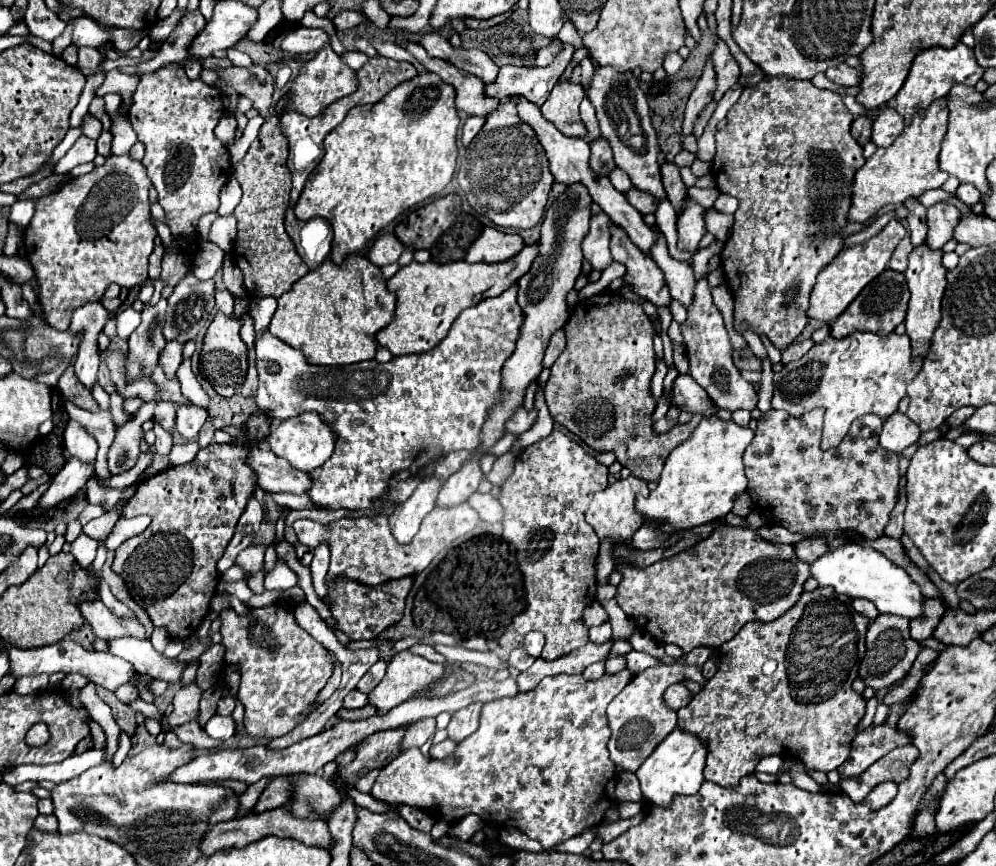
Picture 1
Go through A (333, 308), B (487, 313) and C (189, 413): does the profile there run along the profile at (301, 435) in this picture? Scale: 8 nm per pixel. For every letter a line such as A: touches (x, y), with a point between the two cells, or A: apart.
A: apart
B: touches (325, 423)
C: apart

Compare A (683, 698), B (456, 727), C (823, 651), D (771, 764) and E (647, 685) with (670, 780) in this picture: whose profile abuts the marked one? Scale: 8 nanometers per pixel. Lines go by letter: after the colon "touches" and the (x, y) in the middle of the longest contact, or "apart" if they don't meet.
A: apart
B: apart
C: touches (703, 743)
D: apart
E: touches (654, 749)

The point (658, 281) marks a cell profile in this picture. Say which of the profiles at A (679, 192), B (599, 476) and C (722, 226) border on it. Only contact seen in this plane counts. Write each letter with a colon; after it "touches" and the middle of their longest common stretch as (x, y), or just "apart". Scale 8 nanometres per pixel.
A: apart
B: apart
C: apart

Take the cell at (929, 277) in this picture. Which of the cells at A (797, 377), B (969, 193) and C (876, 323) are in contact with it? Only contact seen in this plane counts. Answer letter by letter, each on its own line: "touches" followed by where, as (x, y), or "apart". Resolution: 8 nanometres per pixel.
A: touches (912, 347)
B: apart
C: touches (909, 296)

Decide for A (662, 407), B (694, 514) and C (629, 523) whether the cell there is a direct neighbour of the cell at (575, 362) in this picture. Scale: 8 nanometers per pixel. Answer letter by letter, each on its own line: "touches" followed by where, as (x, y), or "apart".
A: touches (653, 412)
B: touches (676, 447)
C: touches (639, 477)

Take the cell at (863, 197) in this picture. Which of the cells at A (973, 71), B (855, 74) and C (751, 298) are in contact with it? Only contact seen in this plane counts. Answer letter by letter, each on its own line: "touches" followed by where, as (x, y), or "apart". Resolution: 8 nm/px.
A: touches (925, 109)
B: apart
C: touches (851, 191)

